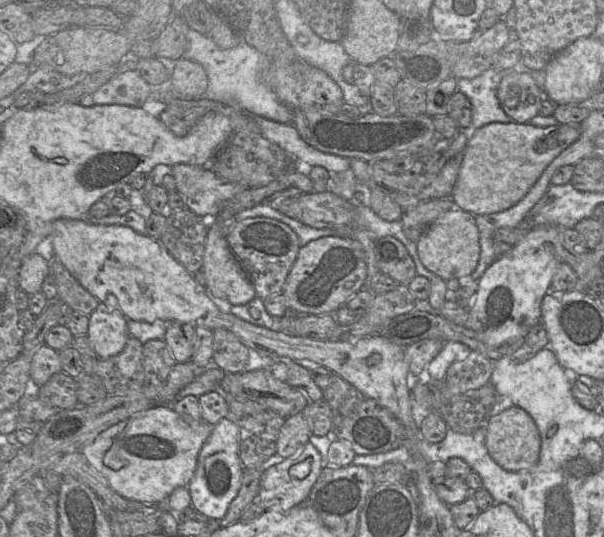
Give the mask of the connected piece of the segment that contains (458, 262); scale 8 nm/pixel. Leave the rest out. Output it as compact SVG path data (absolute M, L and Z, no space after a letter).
M457 207L441 214L418 239L417 252L422 264L444 281L472 275L480 257L479 231L474 215Z

